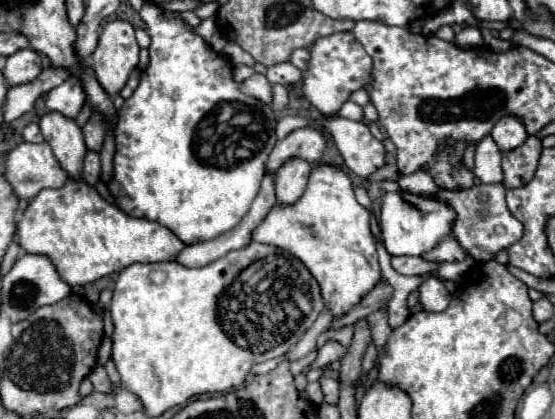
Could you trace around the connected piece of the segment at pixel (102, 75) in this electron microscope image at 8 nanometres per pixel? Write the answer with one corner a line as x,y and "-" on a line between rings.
125,20
107,22
101,30
95,52
91,54
91,66
103,90
109,96
119,94
137,64
139,44
133,26

